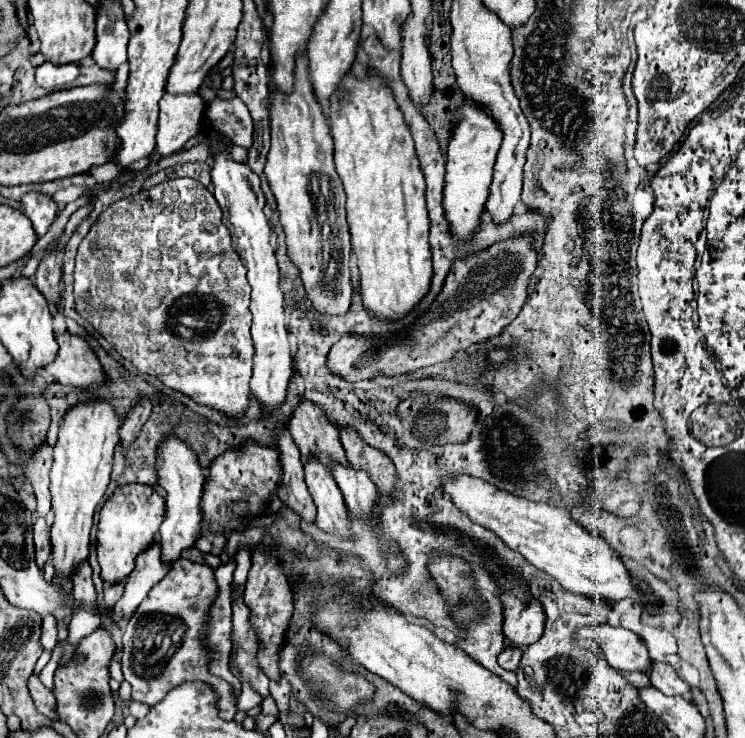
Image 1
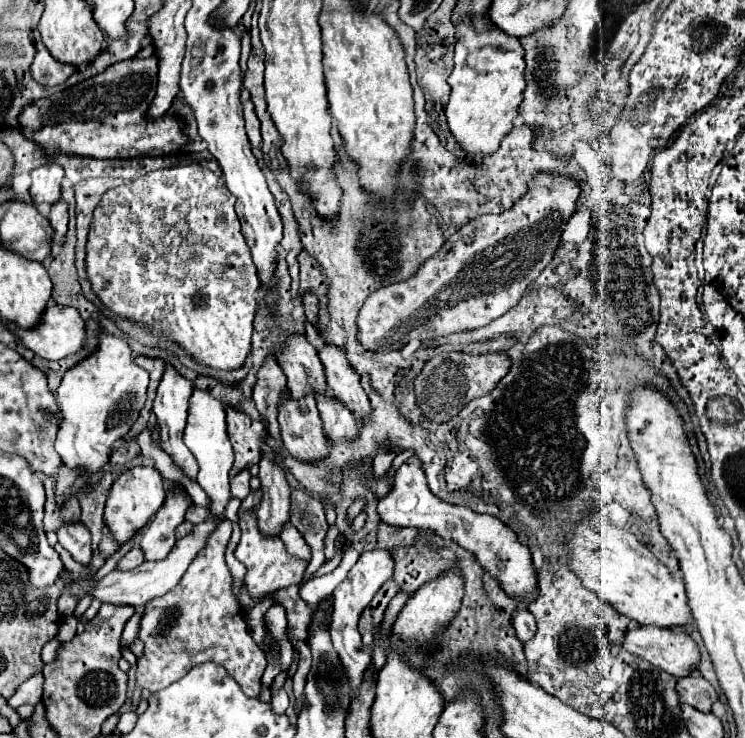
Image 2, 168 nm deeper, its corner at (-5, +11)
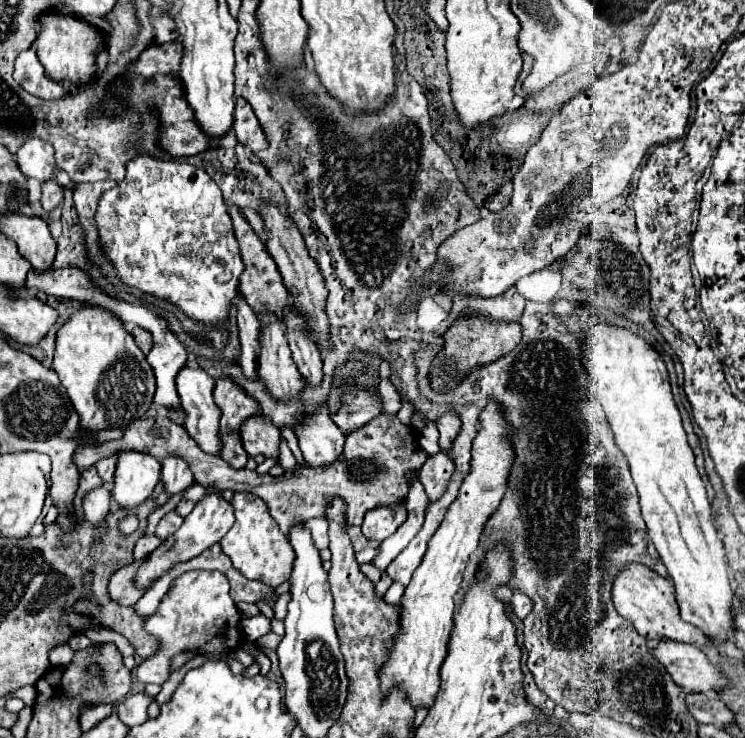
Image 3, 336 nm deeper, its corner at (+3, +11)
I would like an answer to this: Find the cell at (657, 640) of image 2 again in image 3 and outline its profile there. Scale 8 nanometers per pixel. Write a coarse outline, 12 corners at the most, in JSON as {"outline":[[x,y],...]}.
{"outline":[[659,641],[653,655],[685,693],[727,677],[695,645]]}

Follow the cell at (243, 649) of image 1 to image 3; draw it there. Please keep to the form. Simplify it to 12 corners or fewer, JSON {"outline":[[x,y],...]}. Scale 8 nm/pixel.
{"outline":[[239,491],[237,521],[219,541],[233,567],[269,587],[295,553],[267,503]]}

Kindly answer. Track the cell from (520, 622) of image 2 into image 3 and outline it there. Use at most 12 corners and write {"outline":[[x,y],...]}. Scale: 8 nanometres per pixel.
{"outline":[[521,591],[513,593],[511,605],[519,619],[533,609],[533,601]]}

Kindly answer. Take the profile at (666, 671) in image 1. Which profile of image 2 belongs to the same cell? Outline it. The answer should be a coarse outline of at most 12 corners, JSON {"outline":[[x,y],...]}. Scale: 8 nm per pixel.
{"outline":[[703,677],[677,679],[677,693],[699,711],[711,711],[717,693]]}

